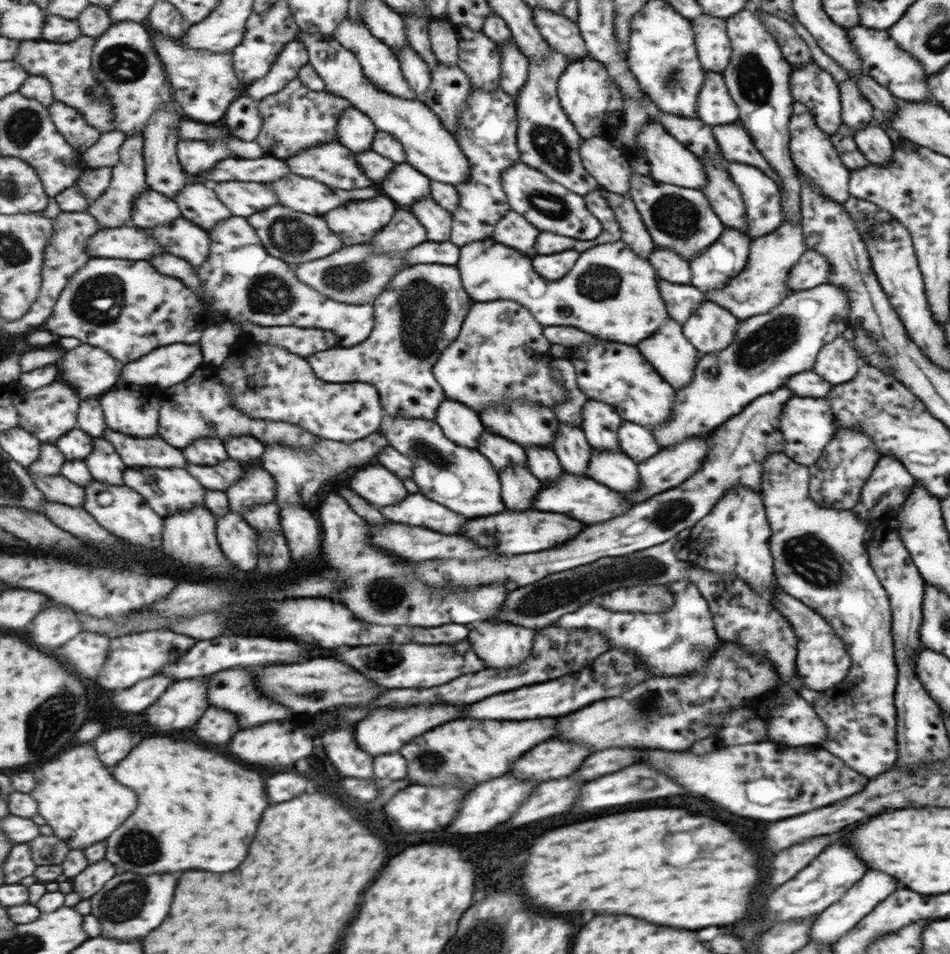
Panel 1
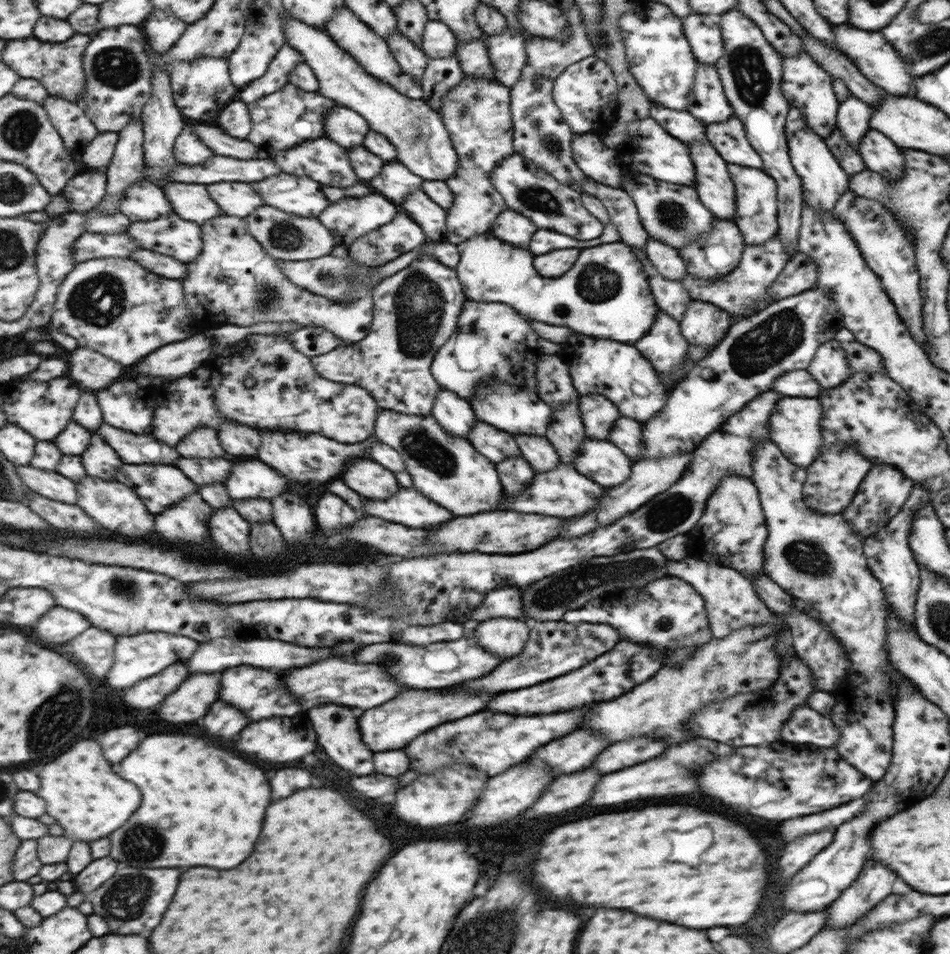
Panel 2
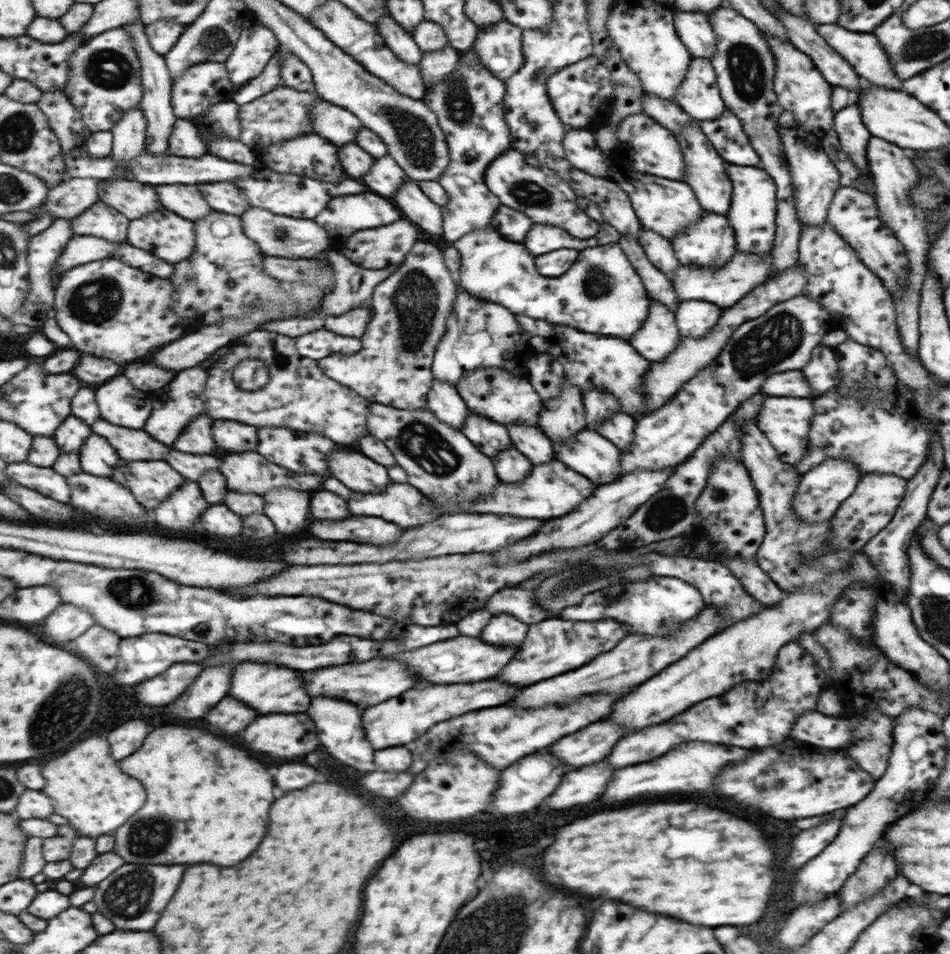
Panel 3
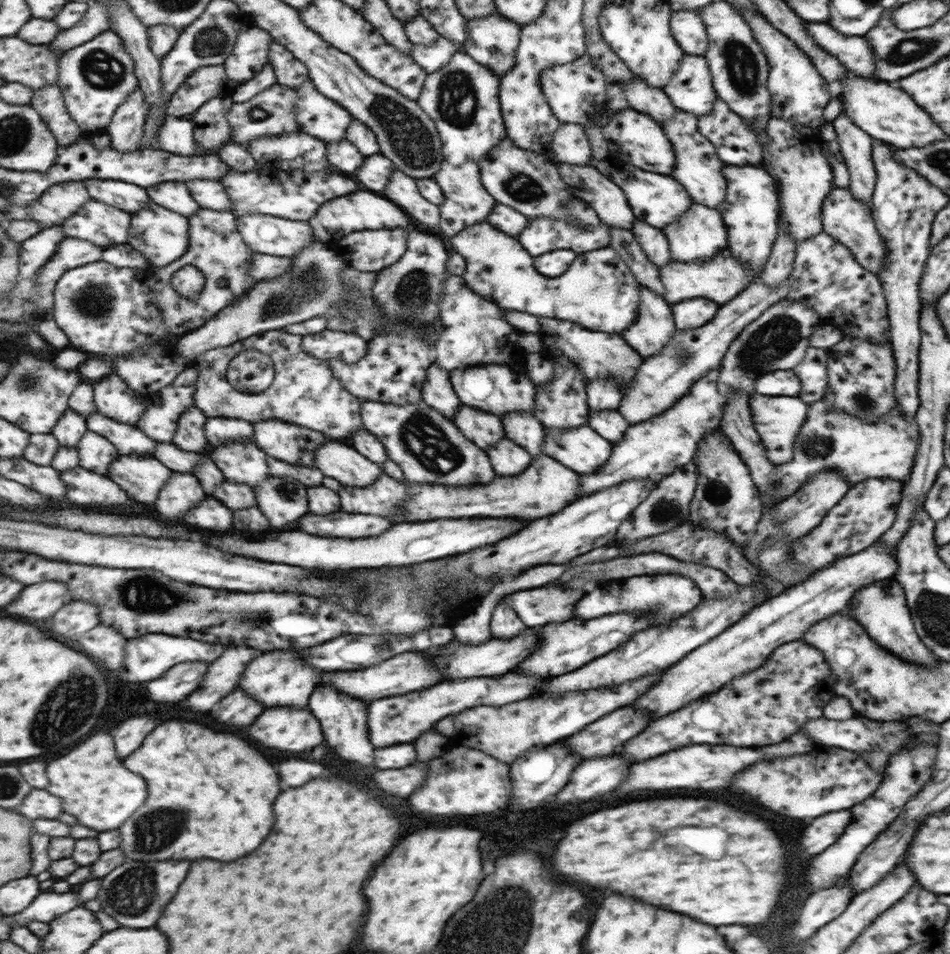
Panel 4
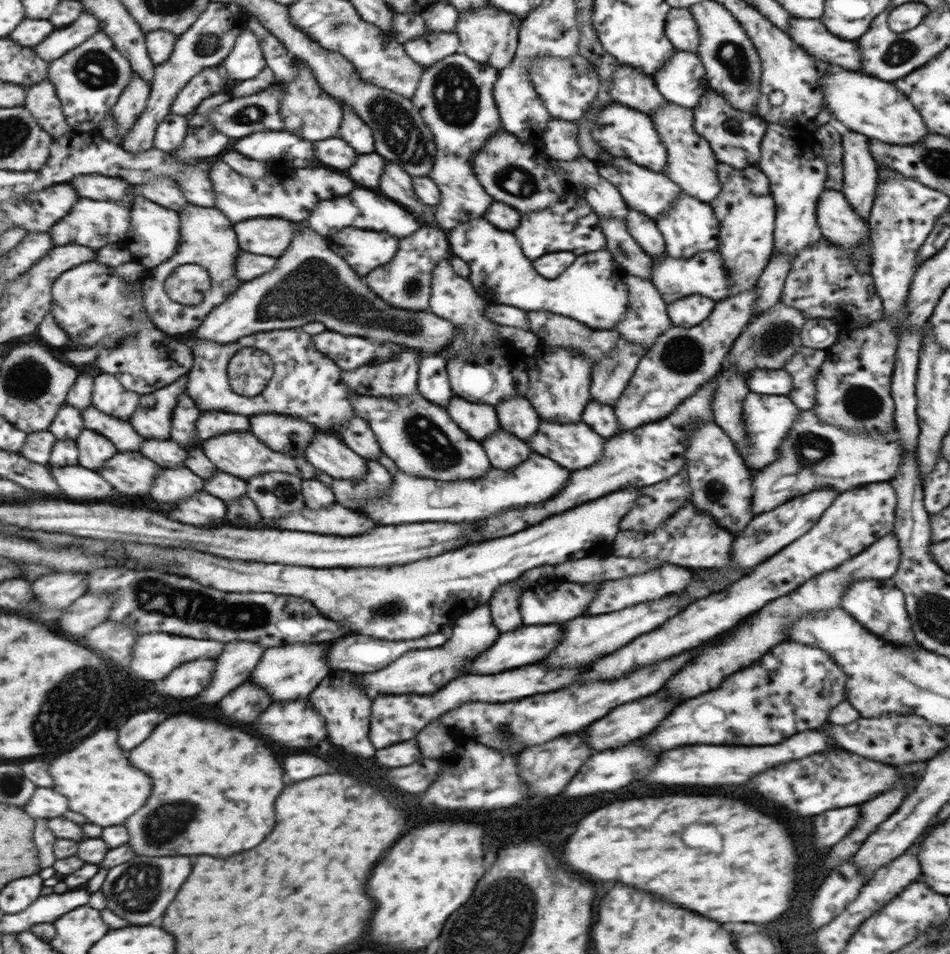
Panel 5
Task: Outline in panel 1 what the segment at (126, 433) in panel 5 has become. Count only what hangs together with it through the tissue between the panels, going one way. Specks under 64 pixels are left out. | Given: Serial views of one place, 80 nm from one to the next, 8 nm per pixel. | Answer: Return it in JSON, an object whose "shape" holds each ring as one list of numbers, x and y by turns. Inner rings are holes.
{"shape":[[109,428,105,438,114,444,117,452,129,466,157,466,157,468,182,468,189,464,182,449,167,444,161,438,133,438]]}

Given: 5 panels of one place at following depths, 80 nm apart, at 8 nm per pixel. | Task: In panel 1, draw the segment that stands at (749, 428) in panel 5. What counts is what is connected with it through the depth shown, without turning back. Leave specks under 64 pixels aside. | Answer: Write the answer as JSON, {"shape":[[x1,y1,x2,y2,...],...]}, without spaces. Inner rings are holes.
{"shape":[[793,395,783,405,779,417,780,433,783,439,782,453,797,464,809,466,818,460,828,442,835,436,836,419,829,405,822,398,801,398]]}

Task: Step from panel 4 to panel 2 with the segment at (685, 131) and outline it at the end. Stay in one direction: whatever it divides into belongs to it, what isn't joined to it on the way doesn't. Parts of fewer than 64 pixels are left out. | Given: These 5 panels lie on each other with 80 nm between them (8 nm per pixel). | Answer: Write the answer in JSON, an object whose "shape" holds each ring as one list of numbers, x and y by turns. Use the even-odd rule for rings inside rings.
{"shape":[[707,140,691,142,687,146,689,154,693,154,693,166,697,166,694,187,701,204,717,219,734,223,737,218,736,191,727,163]]}

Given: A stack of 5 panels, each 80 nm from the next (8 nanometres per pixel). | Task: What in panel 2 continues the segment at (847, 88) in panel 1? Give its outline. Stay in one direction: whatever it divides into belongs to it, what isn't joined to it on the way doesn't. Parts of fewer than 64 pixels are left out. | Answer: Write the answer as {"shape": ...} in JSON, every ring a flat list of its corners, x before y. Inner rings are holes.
{"shape":[[849,94,845,101,839,104,836,114,836,128,841,131,843,139,847,140,853,151,867,133,869,118,872,117,872,107]]}

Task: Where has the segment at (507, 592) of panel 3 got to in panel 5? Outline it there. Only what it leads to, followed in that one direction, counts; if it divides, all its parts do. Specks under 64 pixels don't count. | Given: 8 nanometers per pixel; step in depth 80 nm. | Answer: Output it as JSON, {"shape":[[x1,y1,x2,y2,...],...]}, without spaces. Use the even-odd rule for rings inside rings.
{"shape":[[604,581,586,583,561,582,555,590,527,590,520,596,523,624,567,622,585,613]]}

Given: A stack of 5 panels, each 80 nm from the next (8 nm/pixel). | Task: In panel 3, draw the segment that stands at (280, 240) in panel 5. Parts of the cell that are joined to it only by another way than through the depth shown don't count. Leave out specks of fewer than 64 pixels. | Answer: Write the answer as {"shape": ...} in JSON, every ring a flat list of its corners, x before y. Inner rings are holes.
{"shape":[[252,208,240,218,244,223,245,234,261,247,266,256,313,259,330,249,332,245,328,231,315,219,277,215,263,208]]}

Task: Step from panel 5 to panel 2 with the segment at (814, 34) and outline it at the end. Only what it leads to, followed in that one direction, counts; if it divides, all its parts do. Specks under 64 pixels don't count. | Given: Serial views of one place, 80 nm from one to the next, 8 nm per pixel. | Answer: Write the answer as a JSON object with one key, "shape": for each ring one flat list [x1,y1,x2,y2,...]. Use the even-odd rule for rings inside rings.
{"shape":[[846,23,832,25,832,33,835,34,836,47,867,78,875,87,883,90,888,95,901,96,903,98,913,97,913,80,917,77,909,75,907,65,900,59,900,55,879,31,859,30]]}

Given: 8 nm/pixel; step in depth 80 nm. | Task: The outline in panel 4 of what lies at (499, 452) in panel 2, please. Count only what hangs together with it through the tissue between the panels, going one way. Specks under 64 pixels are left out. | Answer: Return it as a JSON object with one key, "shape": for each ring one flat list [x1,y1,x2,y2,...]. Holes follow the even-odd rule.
{"shape":[[461,404,452,421,467,440,485,452,487,447,505,437,500,418,475,407]]}

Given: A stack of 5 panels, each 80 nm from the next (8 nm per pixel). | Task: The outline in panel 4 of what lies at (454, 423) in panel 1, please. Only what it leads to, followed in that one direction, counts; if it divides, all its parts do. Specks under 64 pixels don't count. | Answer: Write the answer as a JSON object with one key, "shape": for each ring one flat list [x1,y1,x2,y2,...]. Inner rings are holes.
{"shape":[[435,363,427,368,427,377,424,380,421,401,433,407,450,421,452,421,456,410,461,406,456,391,452,389,448,372]]}

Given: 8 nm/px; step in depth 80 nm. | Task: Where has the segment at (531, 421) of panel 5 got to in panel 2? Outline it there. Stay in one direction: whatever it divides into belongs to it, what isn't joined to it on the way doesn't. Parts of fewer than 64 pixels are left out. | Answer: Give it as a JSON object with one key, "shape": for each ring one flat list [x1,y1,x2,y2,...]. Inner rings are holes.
{"shape":[[537,435,513,436,521,456,533,466,537,472,545,472,560,462,553,445,544,437]]}

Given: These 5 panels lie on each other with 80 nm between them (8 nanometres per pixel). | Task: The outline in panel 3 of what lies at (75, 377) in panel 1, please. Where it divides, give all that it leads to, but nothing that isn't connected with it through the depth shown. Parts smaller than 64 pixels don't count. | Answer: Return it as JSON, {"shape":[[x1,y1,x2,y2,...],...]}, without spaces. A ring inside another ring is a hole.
{"shape":[[85,354,79,361,79,366,75,368,75,372,72,373,82,380,84,386,95,388,121,375,123,369,123,365,113,359]]}

